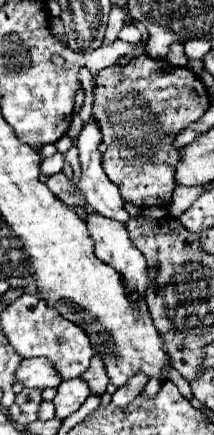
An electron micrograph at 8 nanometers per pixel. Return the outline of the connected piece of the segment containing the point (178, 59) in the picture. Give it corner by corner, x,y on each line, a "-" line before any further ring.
176,42
176,44
170,48
166,60
168,60
168,64
174,66
174,68
184,68
188,63
188,58
184,52
184,46
182,46
180,42

